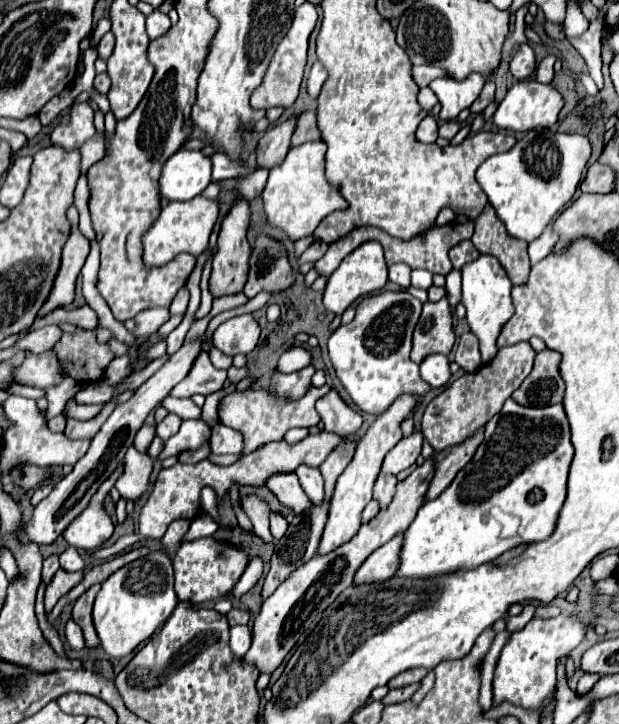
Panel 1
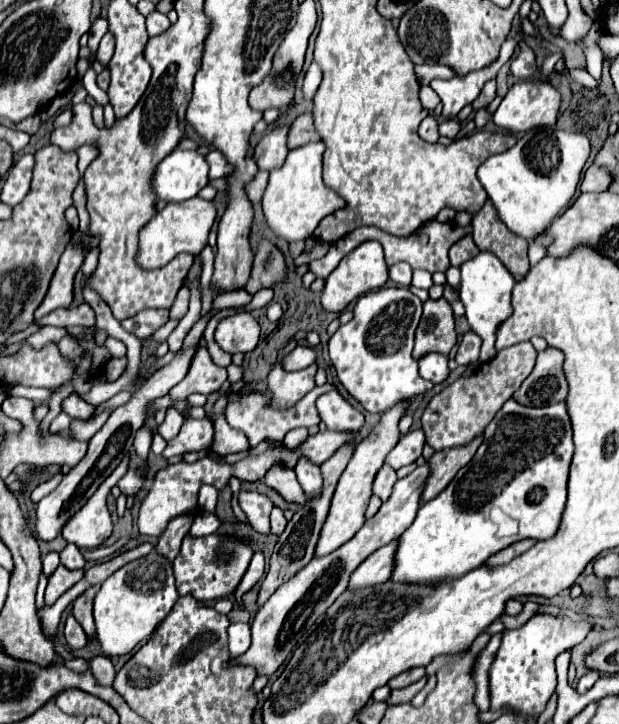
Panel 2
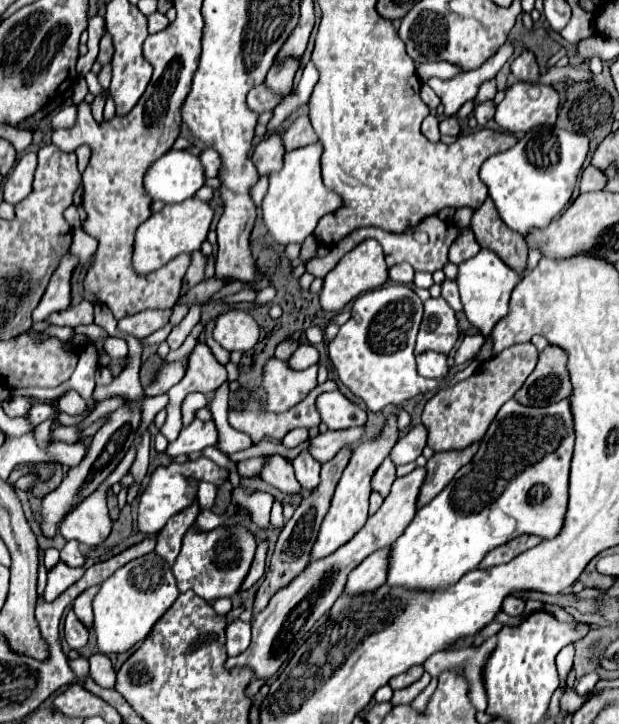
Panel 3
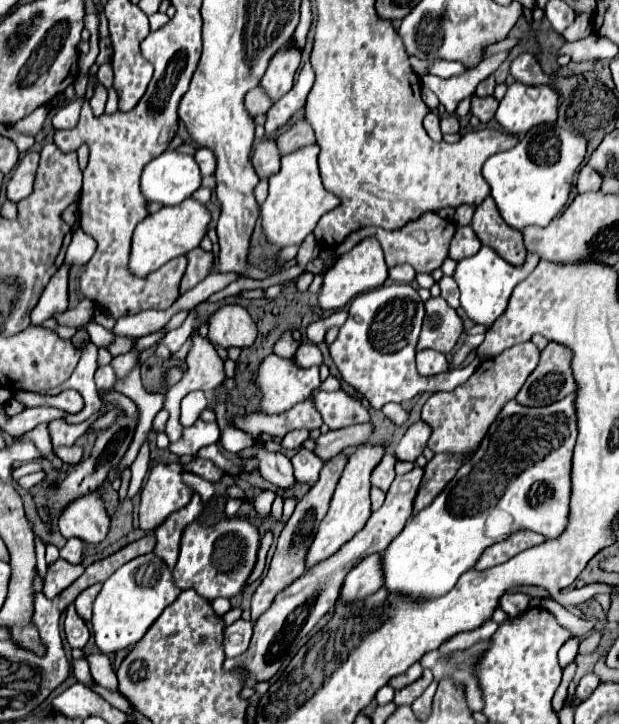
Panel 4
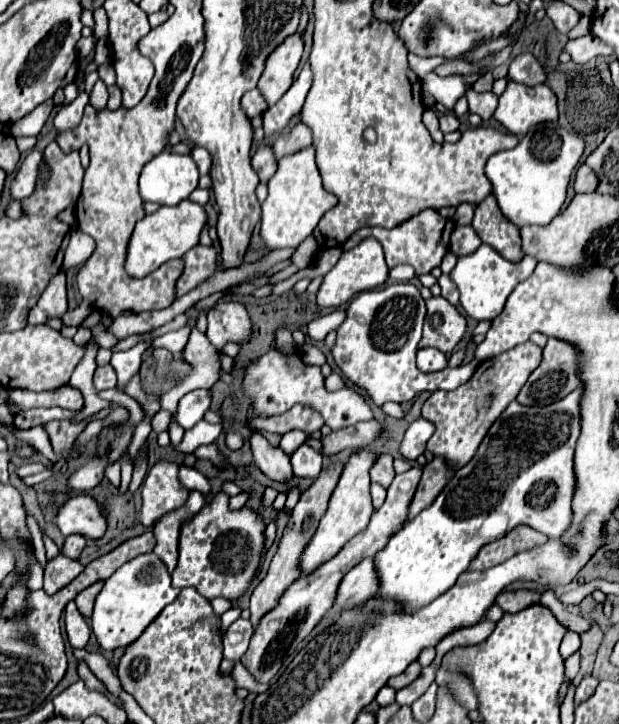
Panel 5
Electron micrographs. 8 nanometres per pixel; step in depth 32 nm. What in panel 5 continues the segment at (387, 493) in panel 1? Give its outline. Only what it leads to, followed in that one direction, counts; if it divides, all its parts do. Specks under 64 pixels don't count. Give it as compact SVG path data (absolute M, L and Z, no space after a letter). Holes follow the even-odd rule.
M380 456L378 460L376 460L376 464L372 466L372 470L370 470L370 476L372 476L372 482L376 482L376 484L382 484L384 488L388 488L390 486L390 482L394 480L394 468L392 468L392 456Z

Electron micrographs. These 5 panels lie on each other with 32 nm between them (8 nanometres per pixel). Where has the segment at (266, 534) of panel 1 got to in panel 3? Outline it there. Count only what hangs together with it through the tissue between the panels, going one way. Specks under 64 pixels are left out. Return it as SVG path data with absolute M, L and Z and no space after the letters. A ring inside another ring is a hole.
M242 488L233 489L231 498L234 498L240 508L244 508L250 514L250 520L266 530L270 526L270 510L272 510L272 496L266 492L246 492Z

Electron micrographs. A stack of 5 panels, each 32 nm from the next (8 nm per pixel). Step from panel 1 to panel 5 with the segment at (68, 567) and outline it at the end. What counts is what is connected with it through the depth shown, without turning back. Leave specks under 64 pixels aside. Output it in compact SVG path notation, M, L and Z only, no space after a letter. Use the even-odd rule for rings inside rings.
M68 536L64 548L60 550L60 554L64 554L70 560L78 560L80 552L84 550L84 546L86 546L86 538L84 536Z

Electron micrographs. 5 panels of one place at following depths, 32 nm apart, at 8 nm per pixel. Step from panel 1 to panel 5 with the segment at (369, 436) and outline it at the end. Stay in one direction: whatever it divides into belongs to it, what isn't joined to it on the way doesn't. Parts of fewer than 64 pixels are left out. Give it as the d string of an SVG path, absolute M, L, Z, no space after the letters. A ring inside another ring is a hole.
M358 450L350 456L350 460L344 466L344 472L340 476L340 482L330 498L328 510L324 514L324 518L320 520L320 526L312 538L312 542L306 546L304 554L302 554L302 570L304 574L312 572L314 568L318 568L324 560L330 560L332 556L336 556L336 552L342 550L342 546L352 540L358 532L362 532L368 526L368 520L372 516L372 500L370 500L370 468L376 462L376 456L380 456L378 452L372 450Z

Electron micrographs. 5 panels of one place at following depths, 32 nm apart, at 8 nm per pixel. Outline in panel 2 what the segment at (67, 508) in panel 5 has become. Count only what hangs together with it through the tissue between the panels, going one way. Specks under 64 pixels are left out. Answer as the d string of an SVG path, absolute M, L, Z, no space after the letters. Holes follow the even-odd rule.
M124 458L114 474L84 504L84 508L68 520L68 524L62 528L62 536L66 538L66 542L76 544L78 548L98 548L112 534L112 520L106 508L106 496L110 488L124 476L126 466L128 458Z

